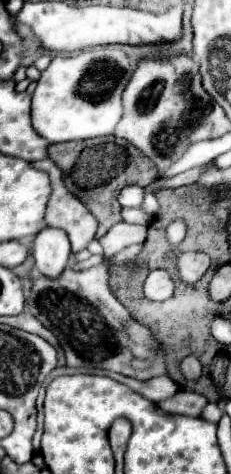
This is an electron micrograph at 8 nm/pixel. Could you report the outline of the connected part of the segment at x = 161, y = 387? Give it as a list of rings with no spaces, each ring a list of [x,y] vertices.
[[[112,373],[112,379],[116,379],[118,383],[124,383],[128,385],[130,389],[142,393],[144,397],[148,397],[150,401],[154,403],[160,403],[164,399],[170,399],[178,393],[178,383],[172,381],[168,375],[164,377],[154,377],[150,381],[136,381],[136,379],[130,379],[130,377],[124,377],[124,375],[118,375],[118,373]]]

